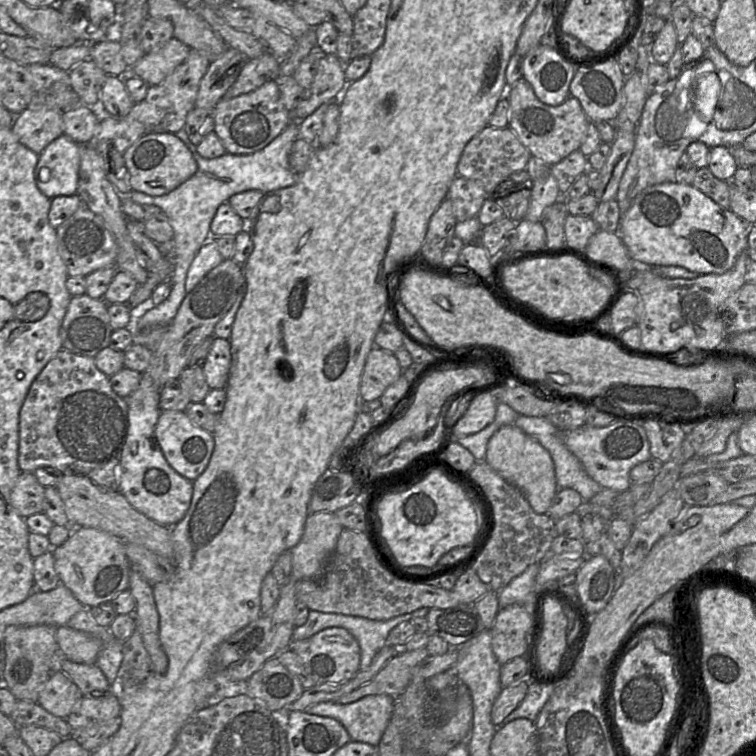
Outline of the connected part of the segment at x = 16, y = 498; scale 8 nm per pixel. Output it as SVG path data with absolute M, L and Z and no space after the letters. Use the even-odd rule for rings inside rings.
M21 471L11 491L11 503L21 517L43 513L45 487L42 486L31 472Z

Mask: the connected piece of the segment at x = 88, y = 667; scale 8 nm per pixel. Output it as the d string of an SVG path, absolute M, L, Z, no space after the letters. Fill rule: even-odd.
M64 658L61 669L78 686L83 695L94 696L93 690L101 690L103 696L105 691L111 688L106 676L96 664L76 663Z

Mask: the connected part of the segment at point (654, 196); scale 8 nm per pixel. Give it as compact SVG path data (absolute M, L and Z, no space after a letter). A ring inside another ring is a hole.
M667 182L649 186L636 196L630 208L620 219L620 227L618 230L618 234L633 261L635 263L641 263L643 267L680 266L689 271L696 272L702 275L710 273L721 274L730 270L734 266L738 256L743 251L747 250L748 229L749 224L747 224L745 221L739 218L730 209L725 209L721 207L692 185L682 184L678 182Z

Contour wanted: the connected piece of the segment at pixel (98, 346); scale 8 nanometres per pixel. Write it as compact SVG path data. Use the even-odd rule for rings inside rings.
M86 294L71 298L61 325L63 350L94 357L109 346L114 331L109 322L108 303Z

